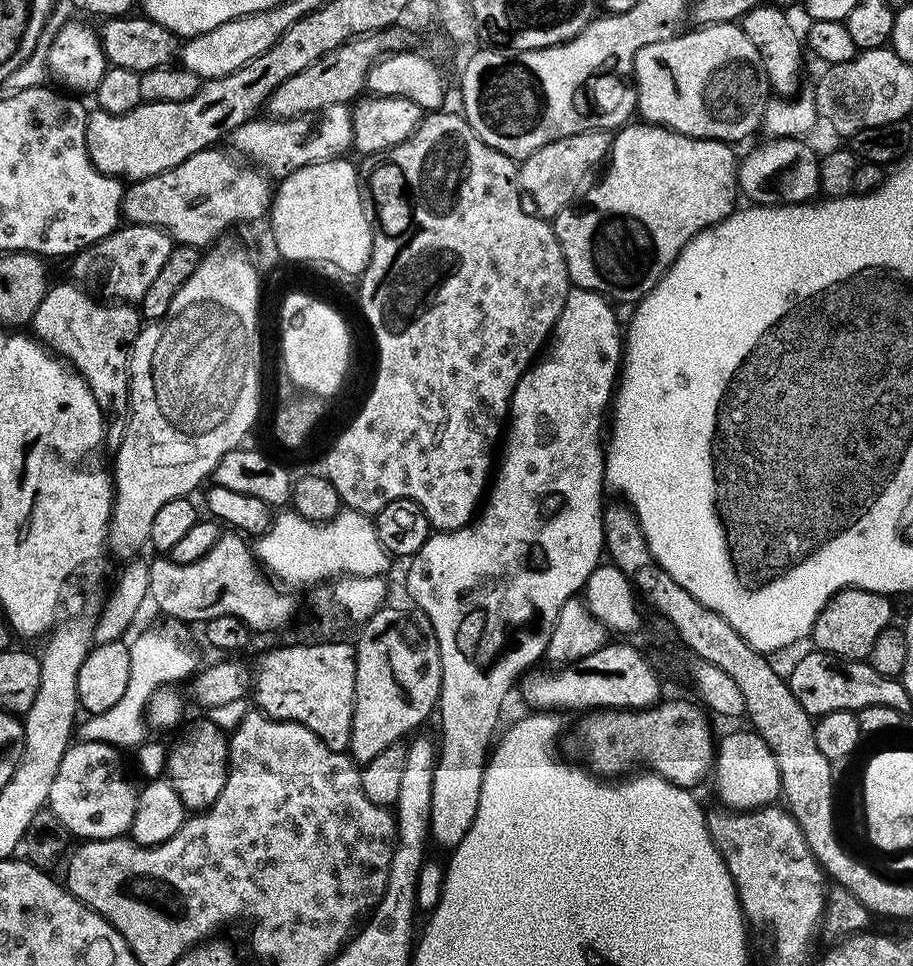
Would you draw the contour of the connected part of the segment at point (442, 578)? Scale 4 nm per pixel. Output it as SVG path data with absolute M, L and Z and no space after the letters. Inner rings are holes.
M573 287L568 293L566 298L566 306L562 306L562 314L558 318L555 328L552 330L550 337L550 347L547 349L548 357L543 360L543 358L537 359L533 363L532 367L528 371L522 374L522 378L518 382L518 386L514 390L512 395L512 407L510 409L510 423L507 425L508 428L508 441L504 444L504 457L499 457L498 467L494 472L494 479L490 484L490 491L487 493L486 499L483 501L482 507L479 509L478 515L473 519L472 523L465 526L465 528L459 528L453 532L436 532L435 534L429 535L428 540L416 551L414 555L407 561L408 564L408 592L412 595L411 603L415 605L419 611L426 614L426 618L432 623L432 629L434 634L438 638L438 646L440 647L440 698L438 701L438 716L440 712L440 736L438 735L438 751L436 754L436 765L434 766L434 794L430 794L430 836L433 841L437 840L445 850L451 850L457 848L462 842L462 838L466 838L466 834L470 830L470 826L474 826L474 818L478 814L478 802L480 801L480 795L482 794L482 782L484 781L484 770L488 762L488 757L490 755L490 749L494 744L494 737L497 735L496 723L500 720L500 711L504 708L504 699L508 696L508 691L513 691L514 685L519 681L520 677L524 675L525 672L529 671L539 660L543 661L545 659L548 643L550 642L550 634L554 630L554 622L558 618L558 610L562 610L562 606L566 606L566 602L573 599L583 589L590 578L590 574L602 563L602 557L605 555L604 551L604 505L606 503L606 497L603 496L603 492L606 492L606 484L604 478L604 457L606 455L605 445L602 443L602 436L600 440L600 427L605 427L606 413L610 408L610 401L614 396L614 389L618 384L618 373L622 367L622 324L616 321L616 312L612 308L613 305L609 303L605 297L601 296L598 292L591 292L585 288Z

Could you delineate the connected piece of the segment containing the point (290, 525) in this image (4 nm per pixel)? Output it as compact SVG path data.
M291 510L277 511L268 529L255 541L254 556L262 568L262 563L264 563L263 571L269 577L275 578L281 585L289 584L292 588L300 588L303 584L316 586L329 578L342 576L384 576L387 573L388 563L390 563L388 551L382 546L382 542L378 542L373 517L351 510L341 510L336 517L327 520L324 524L310 522Z

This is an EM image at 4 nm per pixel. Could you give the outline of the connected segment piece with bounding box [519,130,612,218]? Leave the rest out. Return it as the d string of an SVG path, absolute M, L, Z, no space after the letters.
M601 130L555 140L542 146L542 150L527 156L519 165L519 185L527 195L528 192L532 195L531 207L544 218L555 218L559 212L565 211L571 205L568 203L575 198L576 191L578 196L581 189L585 187L584 179L591 174L592 167L595 164L605 163L611 147L612 136L607 131Z

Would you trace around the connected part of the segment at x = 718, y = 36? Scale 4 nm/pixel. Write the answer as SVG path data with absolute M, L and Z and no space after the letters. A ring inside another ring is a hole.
M739 23L705 24L671 36L666 42L642 46L634 58L636 106L649 124L659 124L672 132L699 140L744 140L761 127L764 111L770 101L770 87L754 43L750 42Z

